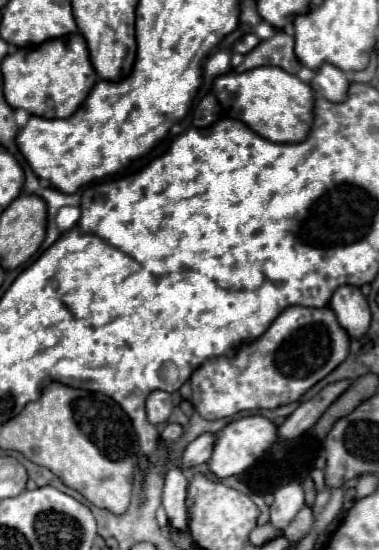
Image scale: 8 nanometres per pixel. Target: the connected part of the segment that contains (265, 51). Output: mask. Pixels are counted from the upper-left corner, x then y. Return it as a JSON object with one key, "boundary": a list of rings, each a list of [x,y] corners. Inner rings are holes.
{"boundary":[[[278,31],[274,37],[260,41],[258,49],[250,51],[234,71],[242,73],[262,65],[274,65],[296,75],[302,69],[302,65],[294,55],[294,37],[286,35],[284,31]]]}

